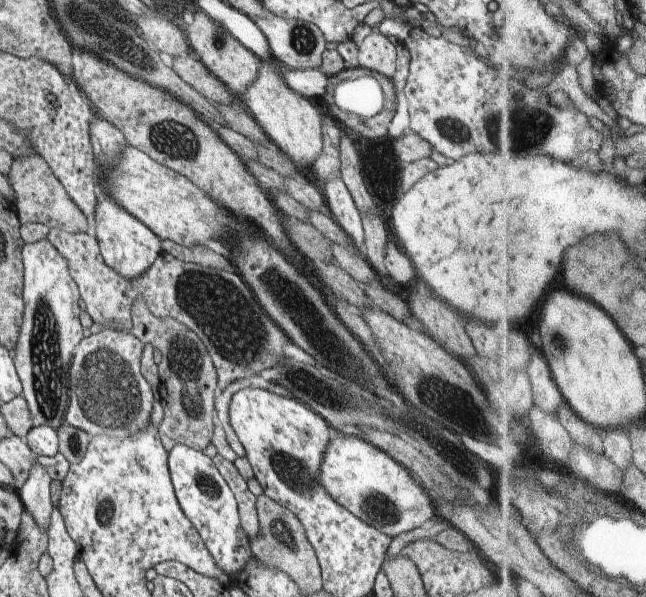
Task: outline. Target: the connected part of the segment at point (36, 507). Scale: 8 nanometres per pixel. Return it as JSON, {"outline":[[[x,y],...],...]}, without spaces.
{"outline":[[[35,455],[36,461],[33,462],[29,471],[29,478],[26,483],[17,490],[17,494],[25,507],[25,511],[29,511],[32,516],[35,517],[35,522],[42,528],[49,530],[49,521],[51,518],[52,510],[54,506],[51,502],[52,478],[48,475],[48,472],[37,462],[38,457]]]}

